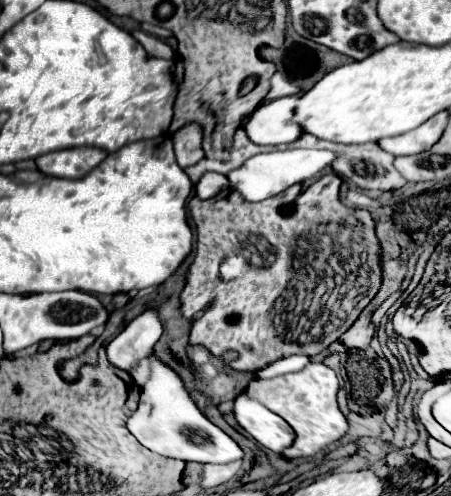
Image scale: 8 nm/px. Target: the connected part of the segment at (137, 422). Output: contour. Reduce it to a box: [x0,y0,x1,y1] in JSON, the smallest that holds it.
[127,356,243,464]

